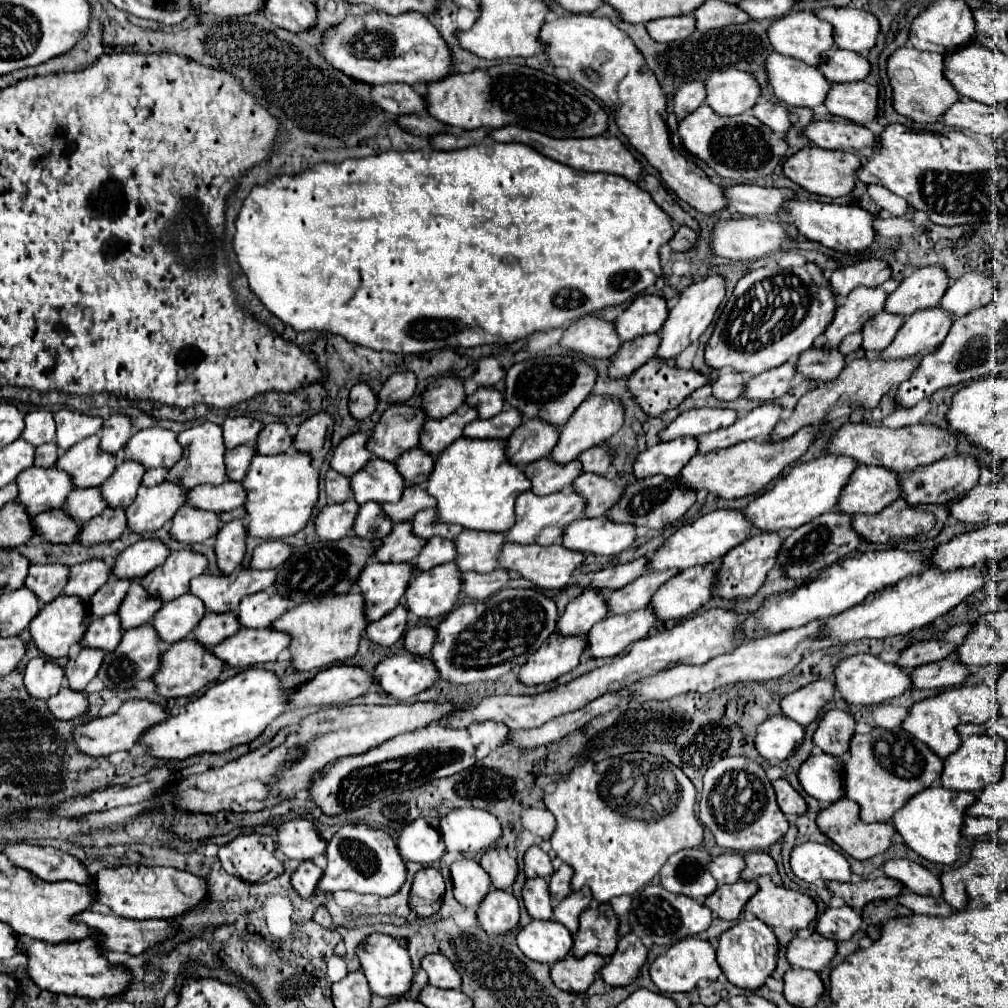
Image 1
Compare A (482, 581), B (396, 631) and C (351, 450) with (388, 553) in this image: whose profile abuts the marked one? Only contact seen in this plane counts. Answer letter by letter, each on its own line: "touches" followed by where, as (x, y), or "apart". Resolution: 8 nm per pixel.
A: apart
B: apart
C: apart

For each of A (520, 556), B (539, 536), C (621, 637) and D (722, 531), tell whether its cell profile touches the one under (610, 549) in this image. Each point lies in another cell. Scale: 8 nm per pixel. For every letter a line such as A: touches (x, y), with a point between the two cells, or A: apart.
A: touches (573, 549)
B: touches (568, 525)
C: apart
D: apart

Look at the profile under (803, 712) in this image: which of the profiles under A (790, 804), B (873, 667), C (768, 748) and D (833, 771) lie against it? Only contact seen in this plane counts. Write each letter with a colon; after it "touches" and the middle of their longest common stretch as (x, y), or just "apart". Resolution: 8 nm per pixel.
A: apart
B: touches (834, 687)
C: touches (793, 720)
D: apart

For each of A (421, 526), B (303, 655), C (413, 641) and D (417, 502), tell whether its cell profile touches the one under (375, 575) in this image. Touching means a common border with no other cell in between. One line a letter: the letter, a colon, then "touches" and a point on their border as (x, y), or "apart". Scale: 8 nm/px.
A: apart
B: touches (365, 603)
C: apart
D: apart

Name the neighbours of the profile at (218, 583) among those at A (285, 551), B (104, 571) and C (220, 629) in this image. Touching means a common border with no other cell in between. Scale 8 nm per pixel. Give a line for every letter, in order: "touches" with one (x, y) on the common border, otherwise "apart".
A: touches (261, 568)
B: apart
C: touches (221, 612)

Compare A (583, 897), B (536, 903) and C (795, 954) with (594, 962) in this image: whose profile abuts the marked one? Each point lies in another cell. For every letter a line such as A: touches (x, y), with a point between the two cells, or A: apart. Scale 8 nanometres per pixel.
A: apart
B: apart
C: apart

